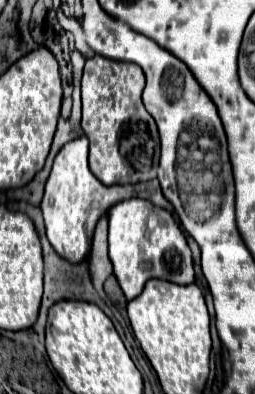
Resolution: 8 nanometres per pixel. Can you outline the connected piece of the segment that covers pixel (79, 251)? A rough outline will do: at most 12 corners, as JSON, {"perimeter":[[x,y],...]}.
{"perimeter":[[88,138],[56,156],[40,204],[52,248],[72,264],[124,198],[172,212],[158,180],[104,186]]}

